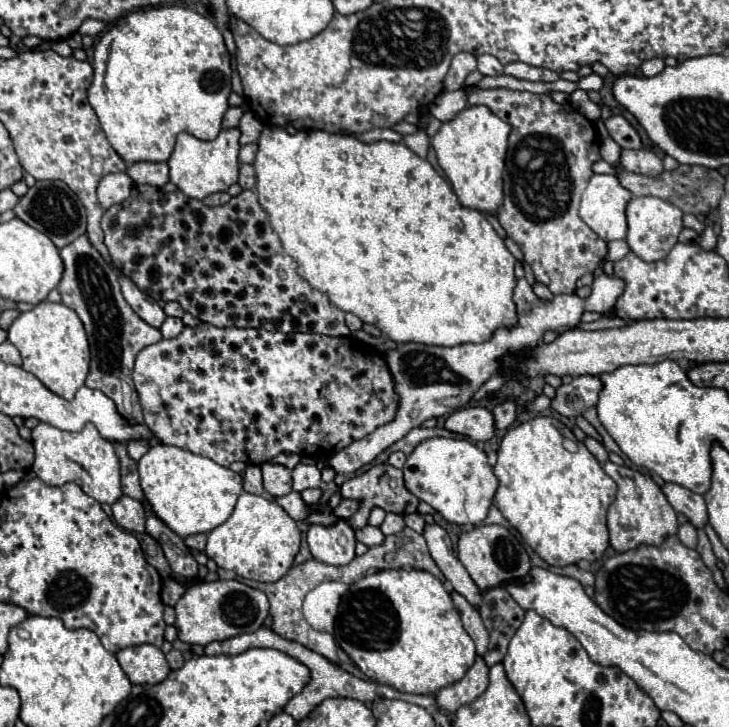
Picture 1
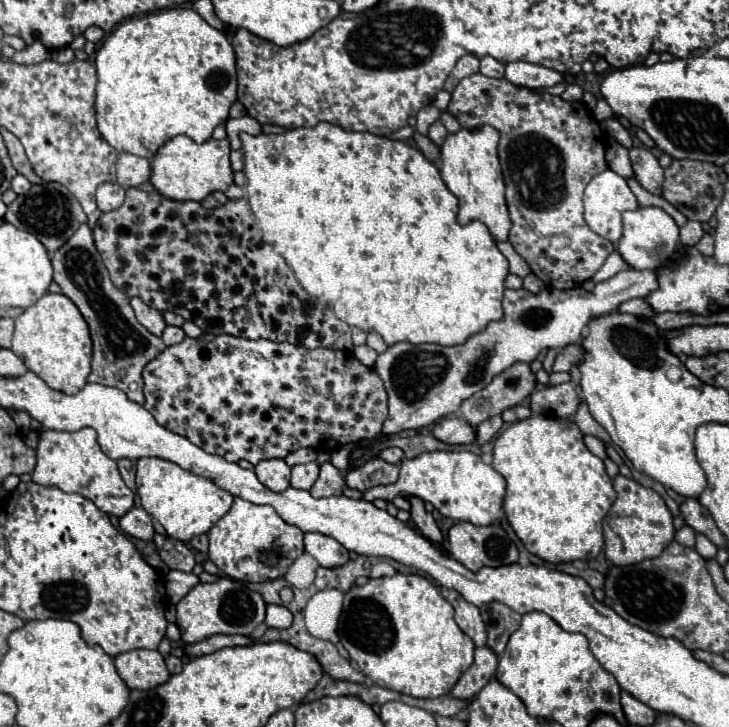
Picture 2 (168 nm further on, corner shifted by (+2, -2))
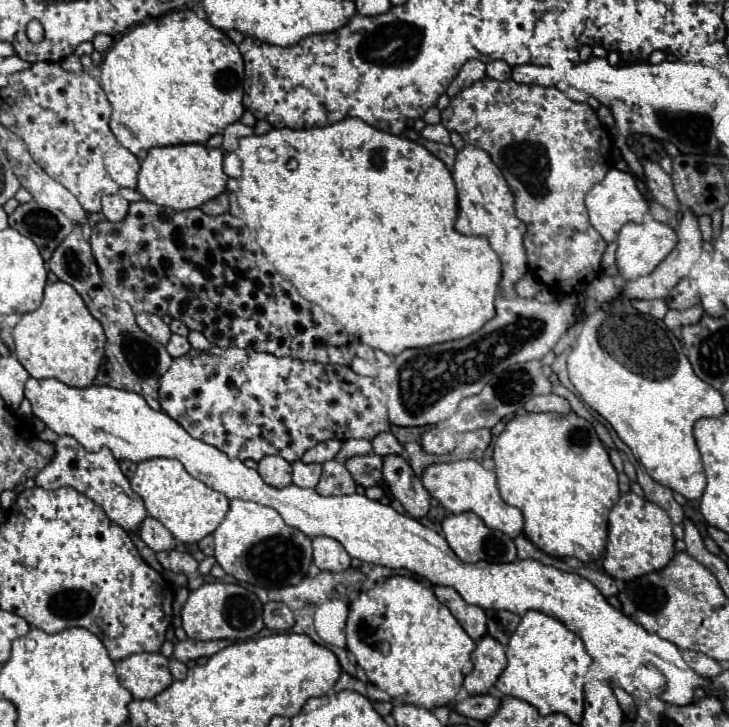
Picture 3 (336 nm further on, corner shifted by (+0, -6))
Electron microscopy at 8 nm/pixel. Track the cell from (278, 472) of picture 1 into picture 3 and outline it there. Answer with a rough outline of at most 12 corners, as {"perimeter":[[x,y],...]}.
{"perimeter":[[264,456],[258,474],[282,488],[292,482],[292,464],[282,456]]}

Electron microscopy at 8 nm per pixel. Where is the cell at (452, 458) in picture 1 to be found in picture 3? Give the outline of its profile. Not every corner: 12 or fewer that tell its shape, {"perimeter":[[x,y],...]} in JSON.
{"perimeter":[[495,463],[428,466],[422,482],[450,512],[476,512],[516,538],[524,516],[496,486]]}

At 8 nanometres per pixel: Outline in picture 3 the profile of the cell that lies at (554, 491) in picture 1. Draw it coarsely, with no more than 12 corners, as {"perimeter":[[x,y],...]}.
{"perimeter":[[574,412],[514,416],[500,496],[550,556],[595,562],[618,472]]}

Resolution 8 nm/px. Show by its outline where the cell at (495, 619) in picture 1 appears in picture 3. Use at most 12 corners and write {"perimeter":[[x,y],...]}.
{"perimeter":[[486,610],[488,634],[506,646],[520,616]]}

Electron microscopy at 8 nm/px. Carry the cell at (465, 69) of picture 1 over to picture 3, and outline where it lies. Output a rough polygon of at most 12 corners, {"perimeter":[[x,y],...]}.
{"perimeter":[[468,60],[458,74],[461,88],[486,76],[486,64]]}

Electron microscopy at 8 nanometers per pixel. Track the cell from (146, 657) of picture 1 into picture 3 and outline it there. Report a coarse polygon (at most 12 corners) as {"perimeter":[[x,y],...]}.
{"perimeter":[[132,654],[116,674],[134,698],[174,682],[164,654]]}

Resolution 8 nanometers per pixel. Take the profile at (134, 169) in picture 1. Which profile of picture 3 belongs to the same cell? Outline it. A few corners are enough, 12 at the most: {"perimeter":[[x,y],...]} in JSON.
{"perimeter":[[124,146],[104,156],[118,186],[136,186],[140,160]]}

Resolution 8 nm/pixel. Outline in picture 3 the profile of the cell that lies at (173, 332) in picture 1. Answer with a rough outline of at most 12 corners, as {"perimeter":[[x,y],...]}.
{"perimeter":[[172,334],[166,344],[172,358],[190,352],[190,342],[184,336]]}

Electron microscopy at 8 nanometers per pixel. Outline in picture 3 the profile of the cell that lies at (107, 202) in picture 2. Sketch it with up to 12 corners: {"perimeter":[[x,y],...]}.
{"perimeter":[[118,194],[102,198],[102,214],[120,222],[128,214],[128,202]]}

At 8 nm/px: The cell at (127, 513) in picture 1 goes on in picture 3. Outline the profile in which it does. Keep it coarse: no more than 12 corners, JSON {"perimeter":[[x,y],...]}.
{"perimeter":[[146,518],[140,538],[154,550],[172,550],[176,538],[158,520]]}

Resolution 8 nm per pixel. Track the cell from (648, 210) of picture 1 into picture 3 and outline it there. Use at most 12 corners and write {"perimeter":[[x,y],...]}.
{"perimeter":[[656,220],[622,226],[616,266],[624,282],[648,276],[676,246]]}

